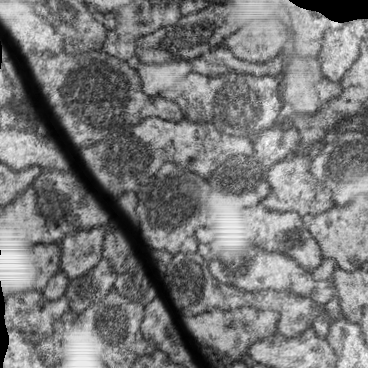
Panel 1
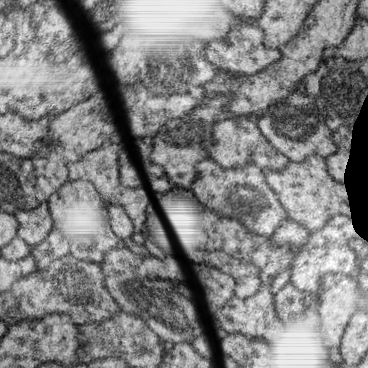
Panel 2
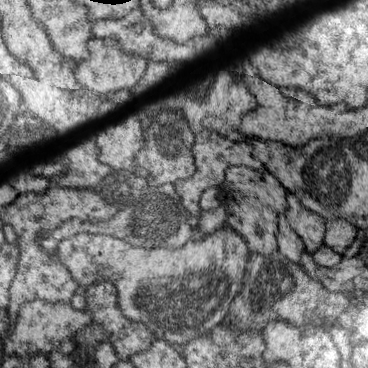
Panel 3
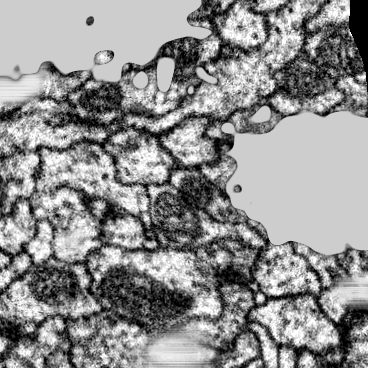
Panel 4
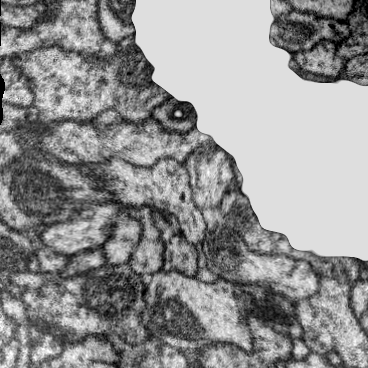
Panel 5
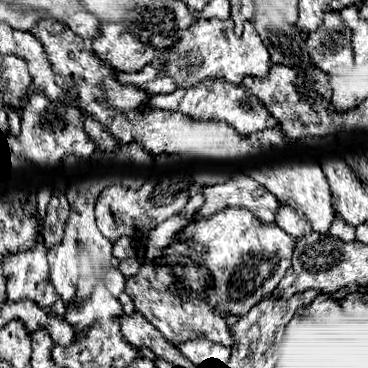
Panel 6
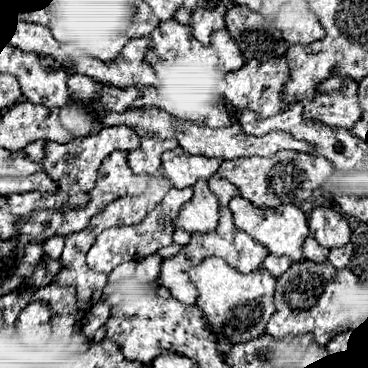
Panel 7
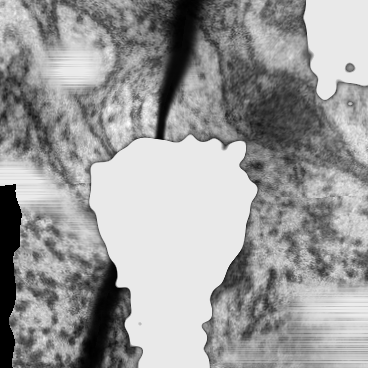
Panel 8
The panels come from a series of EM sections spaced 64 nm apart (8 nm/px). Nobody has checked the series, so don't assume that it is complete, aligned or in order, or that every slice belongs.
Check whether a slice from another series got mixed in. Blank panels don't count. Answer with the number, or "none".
8

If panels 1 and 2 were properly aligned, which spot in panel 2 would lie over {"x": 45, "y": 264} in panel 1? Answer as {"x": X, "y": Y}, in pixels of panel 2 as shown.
{"x": 2, "y": 232}

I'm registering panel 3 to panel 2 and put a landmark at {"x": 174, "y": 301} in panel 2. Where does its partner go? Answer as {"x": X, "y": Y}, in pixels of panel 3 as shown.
{"x": 168, "y": 298}

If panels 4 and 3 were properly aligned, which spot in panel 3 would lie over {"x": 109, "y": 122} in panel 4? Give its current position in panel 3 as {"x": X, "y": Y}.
{"x": 185, "y": 108}

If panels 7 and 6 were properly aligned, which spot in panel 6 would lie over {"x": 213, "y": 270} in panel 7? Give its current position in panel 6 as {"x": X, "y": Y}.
{"x": 228, "y": 215}

